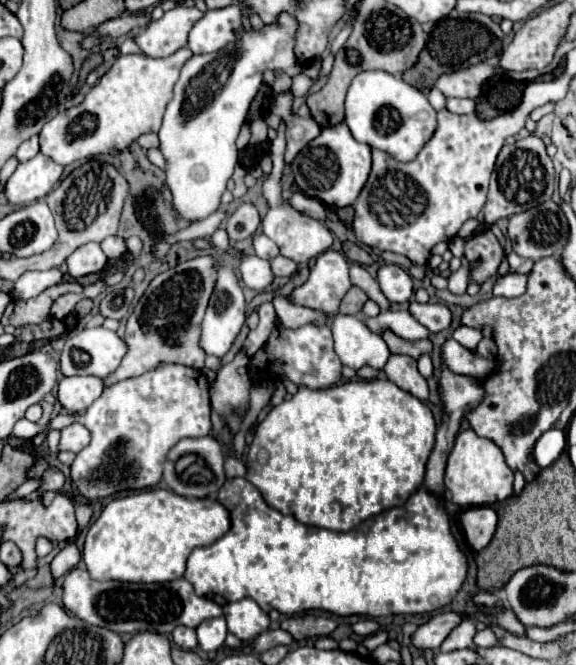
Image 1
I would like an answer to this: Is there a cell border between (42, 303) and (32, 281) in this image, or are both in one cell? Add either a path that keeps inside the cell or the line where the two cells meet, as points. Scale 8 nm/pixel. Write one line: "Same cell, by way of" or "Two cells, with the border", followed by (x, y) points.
Two cells, with the border (12, 299), (30, 300), (31, 298), (36, 298), (47, 288), (56, 286), (64, 281)

